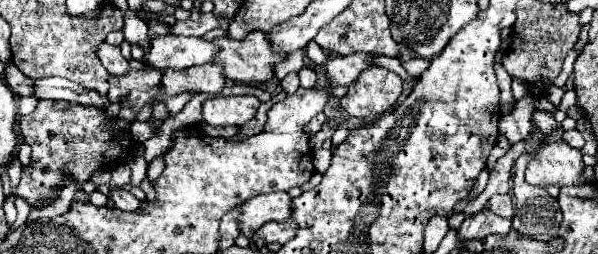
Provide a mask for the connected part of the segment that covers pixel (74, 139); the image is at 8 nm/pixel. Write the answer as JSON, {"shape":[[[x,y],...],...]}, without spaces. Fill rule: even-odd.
{"shape":[[[42,99],[34,113],[20,119],[20,131],[32,149],[32,163],[30,169],[22,173],[16,195],[26,199],[30,205],[36,205],[46,197],[50,187],[62,183],[64,175],[72,175],[78,183],[86,183],[94,171],[110,167],[114,161],[130,155],[132,137],[128,129],[128,123],[106,121],[104,109],[84,107],[72,101]],[[48,171],[56,175],[48,175]]]}

